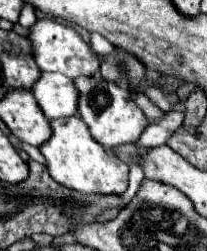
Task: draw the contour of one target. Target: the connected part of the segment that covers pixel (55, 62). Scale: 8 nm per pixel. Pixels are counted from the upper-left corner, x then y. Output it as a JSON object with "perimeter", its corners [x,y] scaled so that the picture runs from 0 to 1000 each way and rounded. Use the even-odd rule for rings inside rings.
{"perimeter":[[[198,72],[140,112],[130,159],[150,167],[169,247],[208,287],[285,287],[324,311],[372,311],[401,295],[449,295],[478,271],[478,231],[459,231],[430,175],[401,167],[401,151],[333,104],[304,104],[295,88],[256,72]]]}

